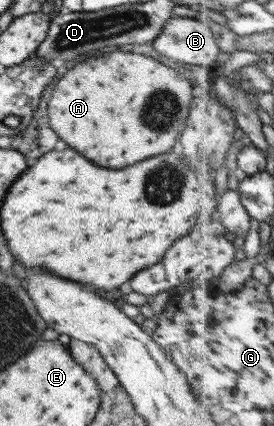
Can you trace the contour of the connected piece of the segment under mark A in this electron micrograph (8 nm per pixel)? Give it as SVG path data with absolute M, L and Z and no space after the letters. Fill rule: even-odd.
M113 51L77 63L55 83L47 101L47 123L61 141L91 163L123 169L173 147L185 127L191 99L185 73L179 75L145 55ZM145 109L147 125L143 127Z

